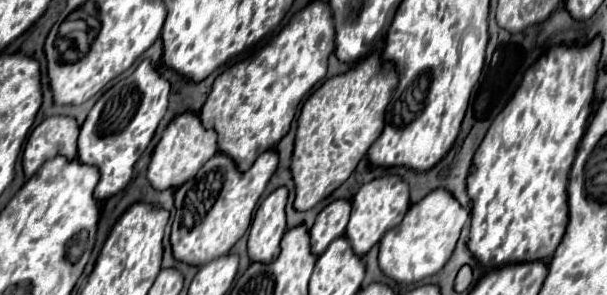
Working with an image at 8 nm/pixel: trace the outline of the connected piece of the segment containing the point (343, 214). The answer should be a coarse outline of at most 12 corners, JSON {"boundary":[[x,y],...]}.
{"boundary":[[335,200],[311,228],[311,252],[321,256],[345,234],[351,202]]}

